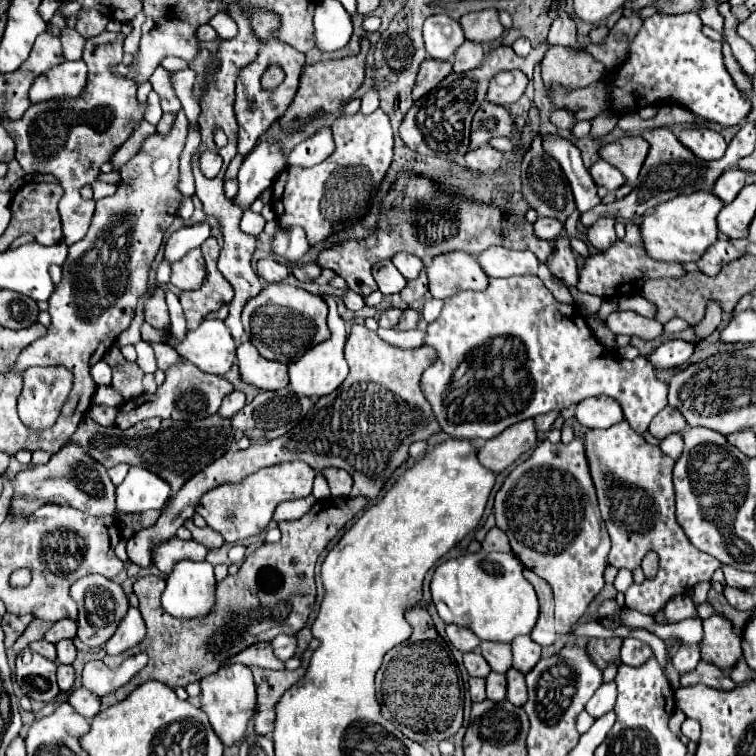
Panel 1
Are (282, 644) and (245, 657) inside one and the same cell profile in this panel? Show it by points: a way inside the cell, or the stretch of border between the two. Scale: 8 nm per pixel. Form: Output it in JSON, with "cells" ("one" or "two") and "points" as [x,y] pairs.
{"cells":"two","points":[[271,642],[274,654],[279,659],[281,659],[281,661],[285,662]]}

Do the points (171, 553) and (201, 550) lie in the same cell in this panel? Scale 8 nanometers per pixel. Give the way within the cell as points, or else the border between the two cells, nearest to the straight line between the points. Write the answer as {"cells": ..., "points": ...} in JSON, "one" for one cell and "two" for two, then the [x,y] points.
{"cells":"one","points":[[186,551]]}

